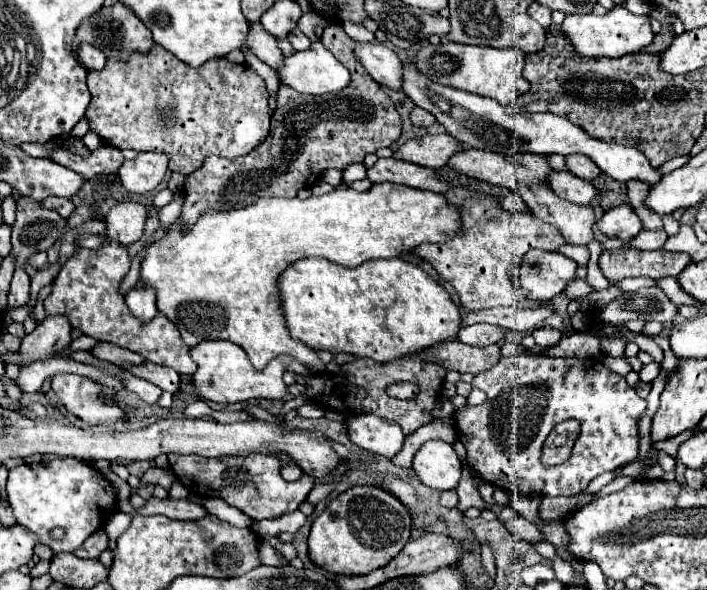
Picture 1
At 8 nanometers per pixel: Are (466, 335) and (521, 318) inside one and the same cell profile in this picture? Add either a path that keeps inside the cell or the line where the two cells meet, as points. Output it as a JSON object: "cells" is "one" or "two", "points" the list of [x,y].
{"cells":"two","points":[[462,326],[470,326],[476,323],[496,324],[500,327],[506,328],[509,332]]}

